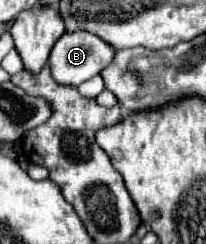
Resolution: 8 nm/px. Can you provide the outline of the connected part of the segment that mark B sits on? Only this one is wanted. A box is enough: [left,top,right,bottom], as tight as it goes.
[50,31,116,85]

